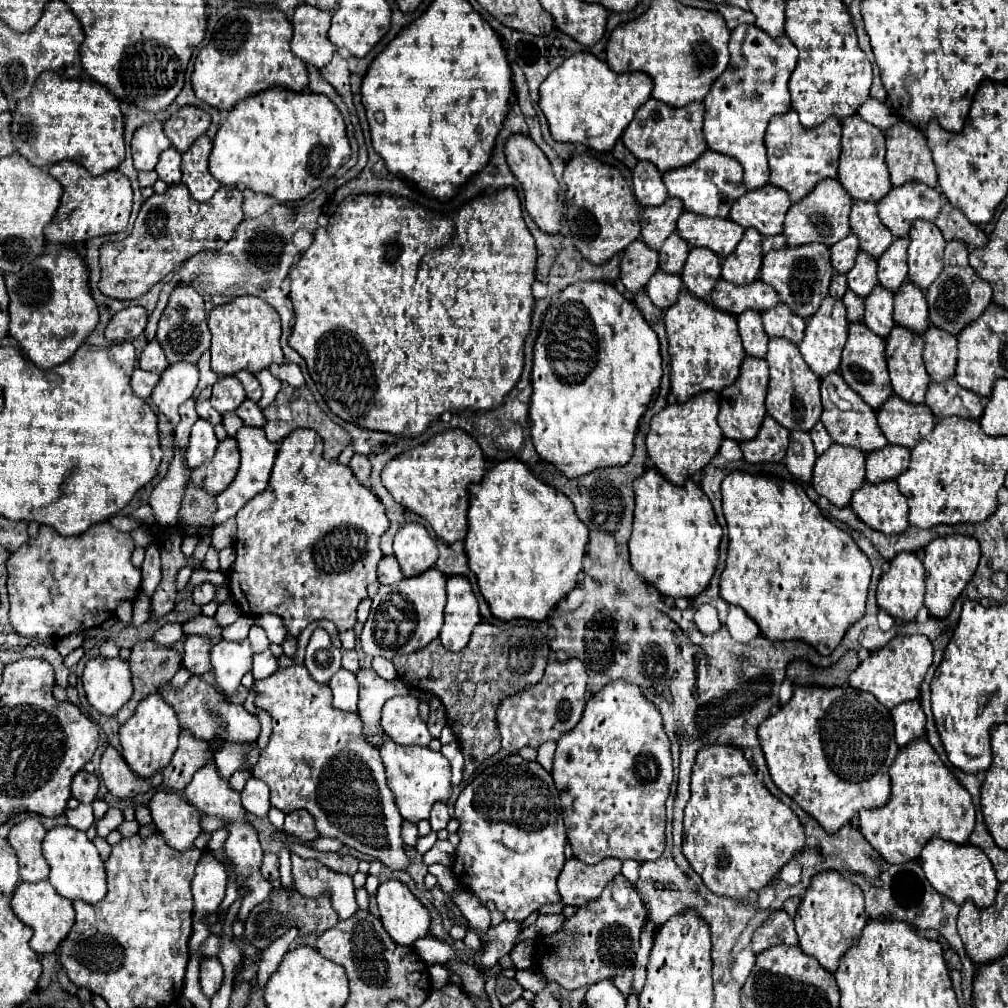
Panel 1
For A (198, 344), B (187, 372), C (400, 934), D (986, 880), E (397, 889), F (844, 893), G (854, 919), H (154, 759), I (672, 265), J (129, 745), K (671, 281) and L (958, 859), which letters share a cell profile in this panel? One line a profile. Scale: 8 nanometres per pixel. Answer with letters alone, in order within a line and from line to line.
A
B
C E
D L
F G
H J
I
K

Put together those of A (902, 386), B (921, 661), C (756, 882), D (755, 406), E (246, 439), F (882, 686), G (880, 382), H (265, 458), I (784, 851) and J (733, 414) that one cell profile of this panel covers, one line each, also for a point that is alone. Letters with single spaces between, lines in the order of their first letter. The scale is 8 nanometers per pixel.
A
B F
C I
D J
E H
G

